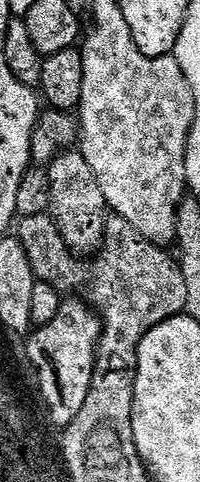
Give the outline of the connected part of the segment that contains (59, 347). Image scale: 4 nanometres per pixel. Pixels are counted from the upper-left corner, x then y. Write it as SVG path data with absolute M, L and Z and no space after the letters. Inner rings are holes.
M65 298L54 321L45 327L36 327L27 336L27 362L36 364L35 382L46 389L39 398L48 406L53 421L60 429L72 423L82 405L86 405L86 393L90 393L90 381L96 364L96 346L100 343L102 320L83 298L80 299Z

